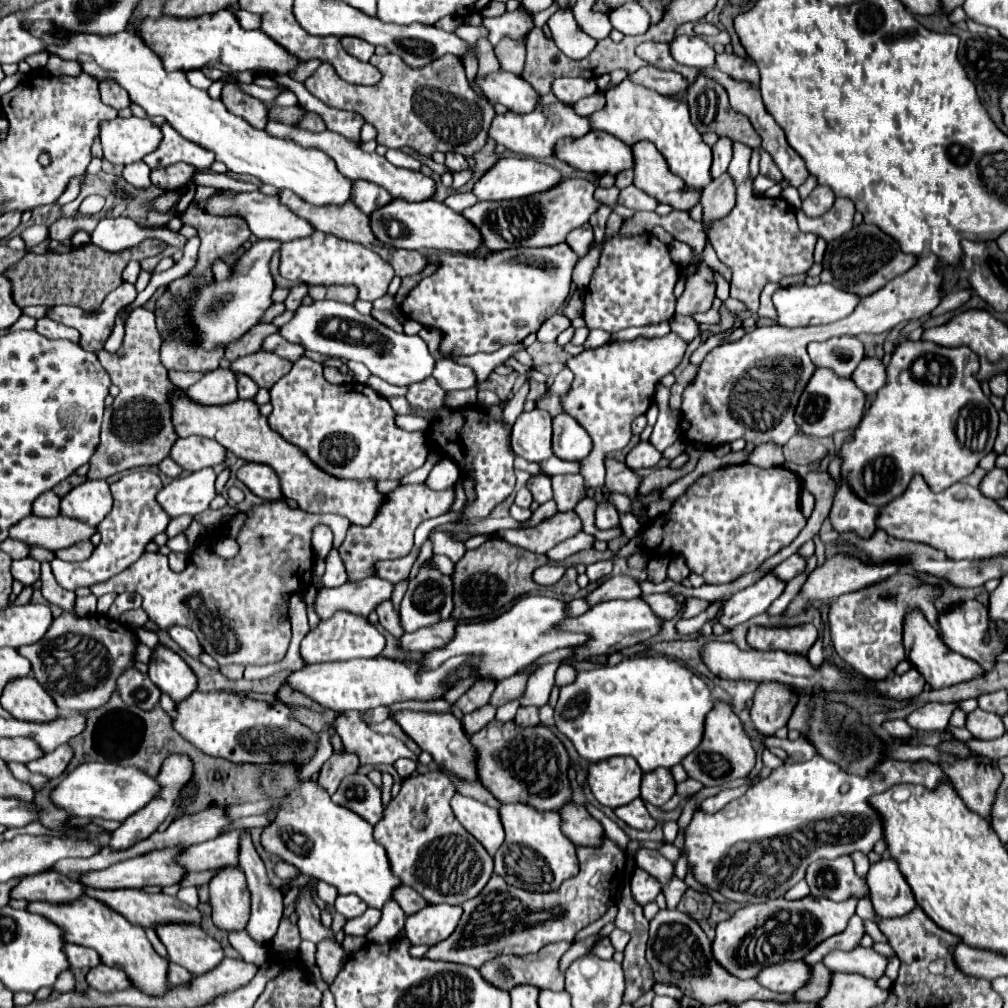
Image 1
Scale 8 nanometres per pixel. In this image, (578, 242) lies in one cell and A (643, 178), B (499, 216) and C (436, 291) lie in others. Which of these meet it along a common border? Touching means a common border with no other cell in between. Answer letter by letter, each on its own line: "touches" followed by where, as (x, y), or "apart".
A: apart
B: touches (573, 229)
C: touches (572, 249)

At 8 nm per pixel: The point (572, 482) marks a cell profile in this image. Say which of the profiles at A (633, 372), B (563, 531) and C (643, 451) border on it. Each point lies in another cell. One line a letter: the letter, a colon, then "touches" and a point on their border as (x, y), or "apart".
A: touches (582, 480)
B: touches (566, 511)
C: apart

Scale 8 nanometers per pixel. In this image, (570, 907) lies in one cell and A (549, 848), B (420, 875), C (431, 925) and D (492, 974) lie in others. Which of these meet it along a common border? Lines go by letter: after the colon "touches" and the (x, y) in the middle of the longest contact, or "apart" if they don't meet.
A: touches (542, 891)
B: touches (480, 891)
C: touches (452, 931)
D: touches (525, 954)

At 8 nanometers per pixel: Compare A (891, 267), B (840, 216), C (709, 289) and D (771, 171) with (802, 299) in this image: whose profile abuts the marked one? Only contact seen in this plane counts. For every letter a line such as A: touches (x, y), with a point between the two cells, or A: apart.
A: touches (841, 289)
B: apart
C: apart
D: apart

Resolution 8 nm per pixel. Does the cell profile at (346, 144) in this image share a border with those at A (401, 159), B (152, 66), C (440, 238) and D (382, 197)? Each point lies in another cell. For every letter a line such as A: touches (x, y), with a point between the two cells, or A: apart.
A: touches (400, 166)
B: touches (313, 147)
C: touches (412, 201)
D: touches (376, 184)

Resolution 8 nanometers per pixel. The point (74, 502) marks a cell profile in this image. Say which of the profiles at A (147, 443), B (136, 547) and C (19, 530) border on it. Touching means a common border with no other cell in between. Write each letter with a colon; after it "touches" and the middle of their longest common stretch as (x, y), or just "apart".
A: touches (98, 478)
B: touches (111, 506)
C: touches (78, 520)

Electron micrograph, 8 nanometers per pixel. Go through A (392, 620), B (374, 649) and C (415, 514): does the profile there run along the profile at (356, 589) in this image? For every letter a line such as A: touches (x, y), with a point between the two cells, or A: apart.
A: touches (381, 603)
B: touches (347, 611)
C: touches (361, 579)

